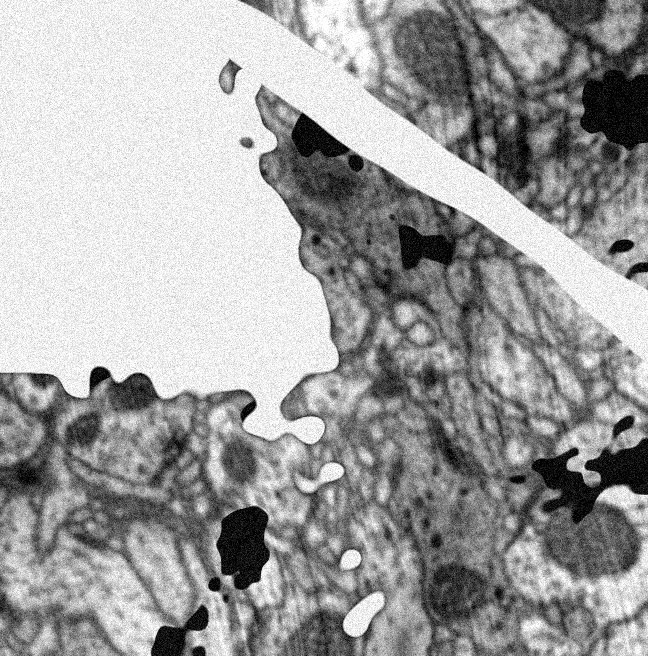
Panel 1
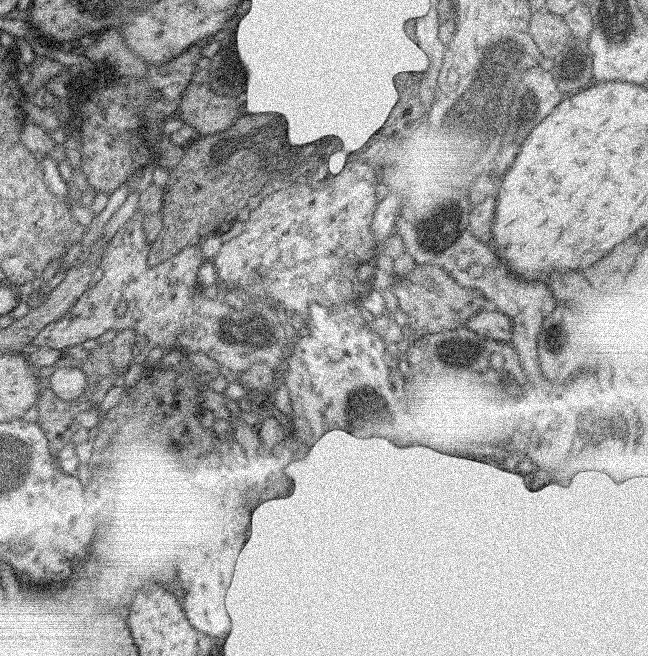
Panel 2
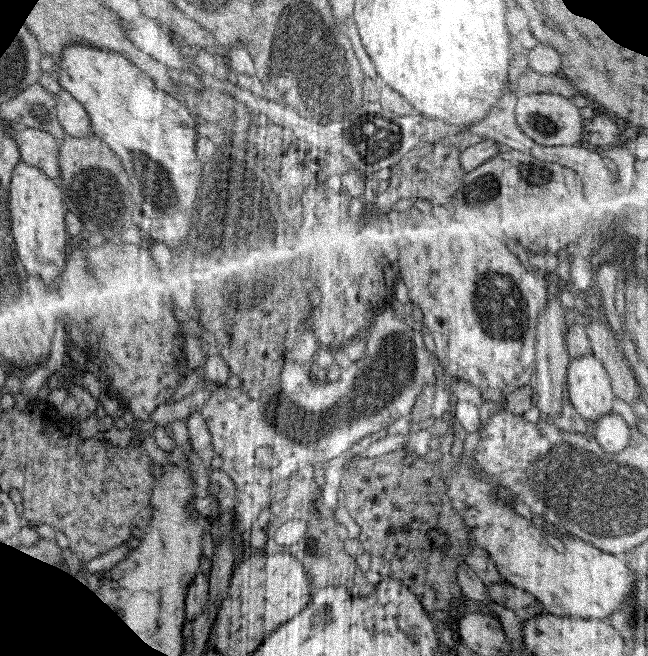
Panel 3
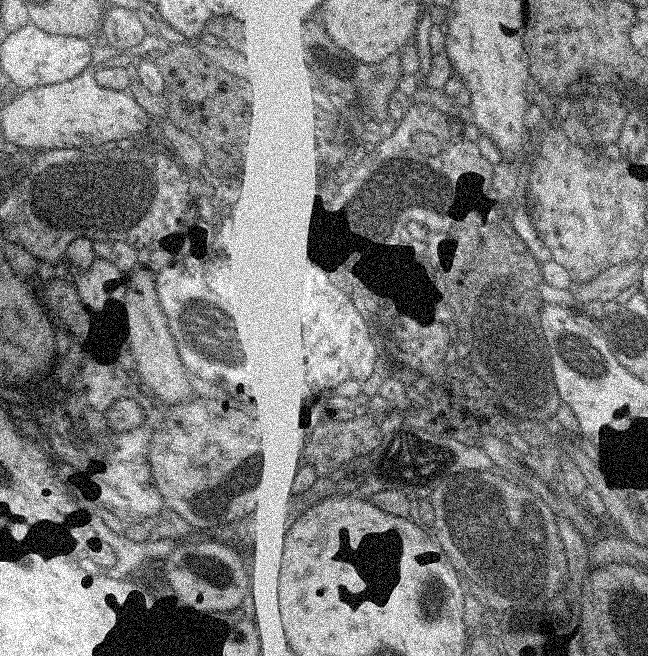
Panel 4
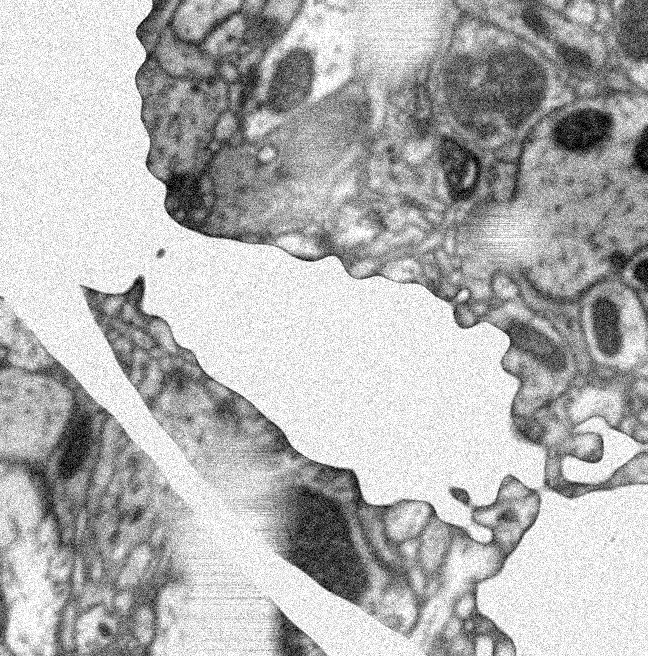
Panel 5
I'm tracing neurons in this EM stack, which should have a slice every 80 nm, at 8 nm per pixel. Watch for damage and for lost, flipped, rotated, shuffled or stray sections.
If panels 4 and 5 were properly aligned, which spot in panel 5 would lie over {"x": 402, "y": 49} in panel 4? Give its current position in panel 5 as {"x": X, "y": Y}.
{"x": 34, "y": 368}

